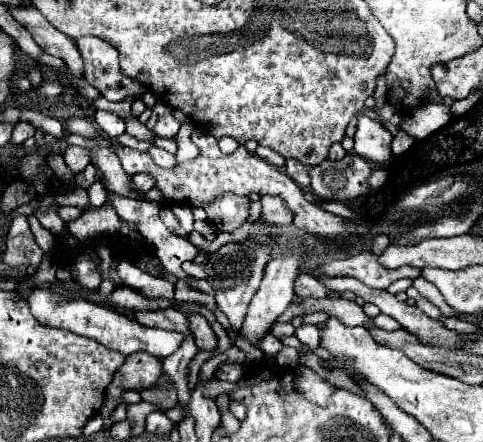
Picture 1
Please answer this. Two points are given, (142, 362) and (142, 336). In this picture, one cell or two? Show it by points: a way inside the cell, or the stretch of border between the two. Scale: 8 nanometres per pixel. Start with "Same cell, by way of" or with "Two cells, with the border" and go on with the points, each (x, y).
Two cells, with the border (126, 358), (129, 355), (137, 354), (138, 352), (147, 352), (149, 353), (149, 355), (153, 355), (153, 357), (157, 357), (157, 359), (162, 360)

